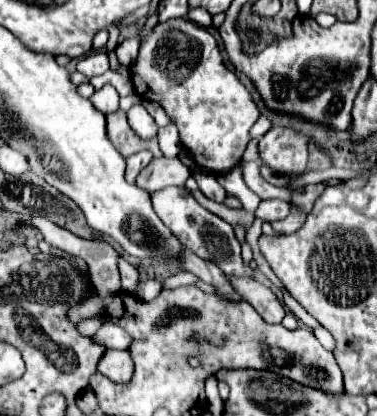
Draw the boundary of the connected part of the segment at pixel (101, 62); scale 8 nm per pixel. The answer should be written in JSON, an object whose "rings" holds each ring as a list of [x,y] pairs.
{"rings":[[[91,51],[77,63],[77,71],[87,77],[103,75],[107,69],[109,69],[109,57],[105,51]]]}

